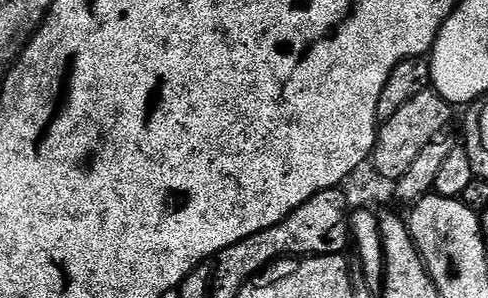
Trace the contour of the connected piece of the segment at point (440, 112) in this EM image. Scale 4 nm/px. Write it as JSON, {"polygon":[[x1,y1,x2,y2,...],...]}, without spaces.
{"polygon":[[429,88,421,95,409,99,409,103,401,107,401,111,397,111,388,121,378,126,373,154,377,171,388,179,399,181,401,175,405,175,405,171,409,171,409,166,416,161,417,155,421,155,423,148,429,147,429,143,446,134,443,132,451,121,451,109,453,109,452,102,445,100,434,88]]}

